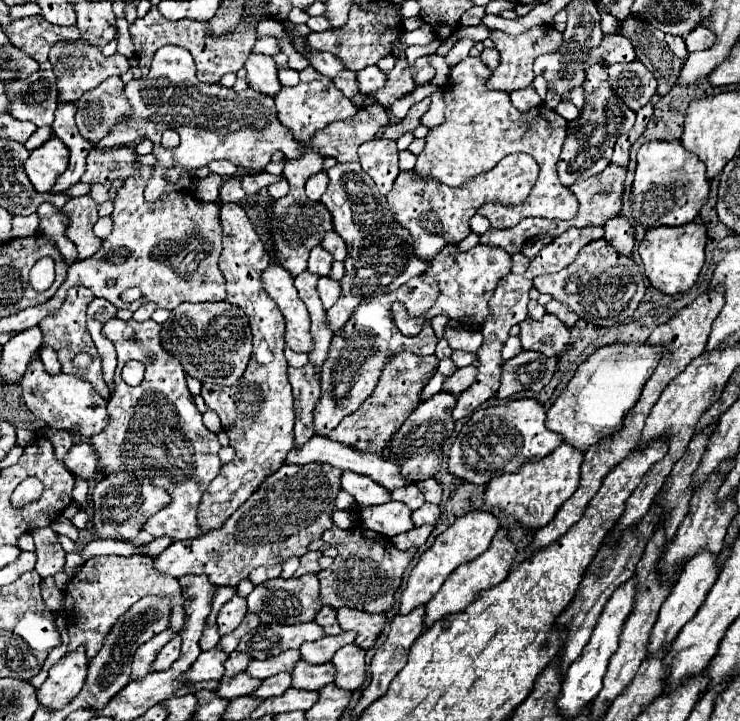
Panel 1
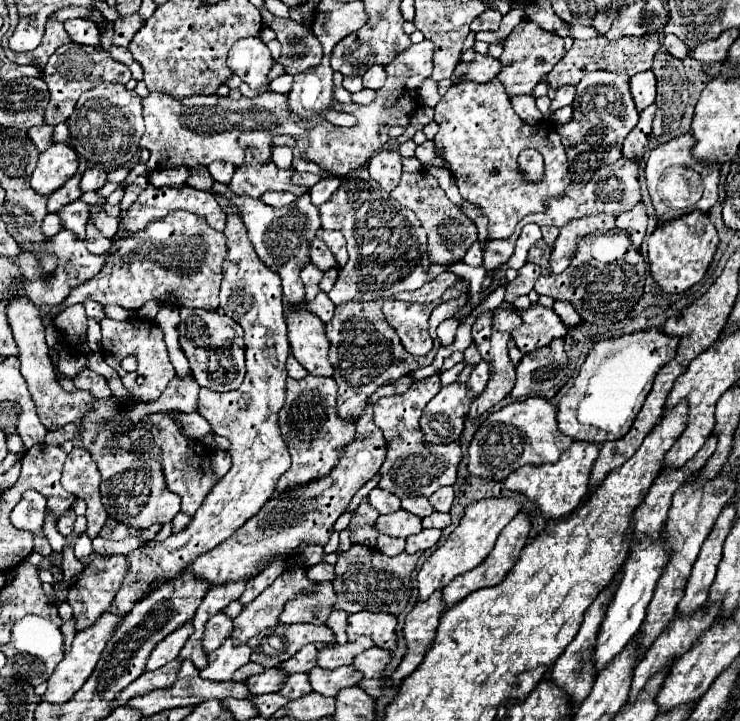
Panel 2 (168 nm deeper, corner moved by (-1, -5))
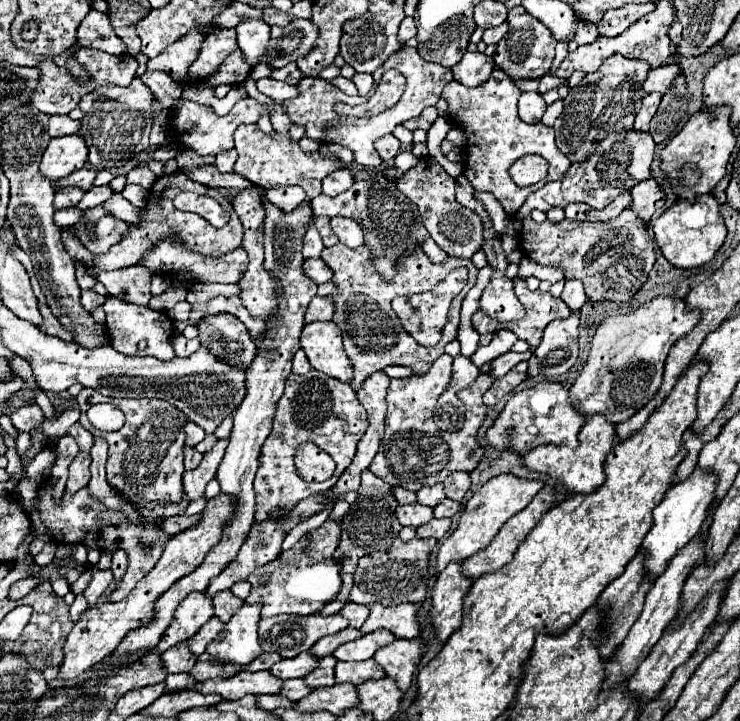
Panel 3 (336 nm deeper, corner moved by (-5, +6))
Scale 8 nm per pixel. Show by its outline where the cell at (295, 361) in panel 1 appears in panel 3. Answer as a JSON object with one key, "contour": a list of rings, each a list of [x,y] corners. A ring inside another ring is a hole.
{"contour":[[[298,350],[294,354],[294,360],[292,360],[292,372],[294,374],[306,374],[310,370],[310,364],[308,364],[308,358],[304,354],[304,350]]]}

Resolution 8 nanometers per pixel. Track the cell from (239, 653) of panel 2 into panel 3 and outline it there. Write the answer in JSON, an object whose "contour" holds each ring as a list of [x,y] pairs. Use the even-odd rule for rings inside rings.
{"contour":[[[242,604],[226,628],[208,644],[206,652],[222,664],[250,664],[264,650],[258,642],[258,620],[262,604]]]}

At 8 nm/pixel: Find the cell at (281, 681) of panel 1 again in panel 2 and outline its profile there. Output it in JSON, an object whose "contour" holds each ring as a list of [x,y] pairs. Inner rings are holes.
{"contour":[[[296,673],[296,675],[288,675],[286,683],[282,685],[282,689],[278,693],[288,699],[298,699],[302,695],[308,695],[310,691],[312,691],[312,687],[306,681],[306,673]]]}

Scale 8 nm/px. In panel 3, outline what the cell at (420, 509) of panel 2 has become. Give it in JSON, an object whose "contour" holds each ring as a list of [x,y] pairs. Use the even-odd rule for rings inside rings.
{"contour":[[[434,484],[434,486],[428,486],[428,488],[422,488],[416,492],[418,494],[418,504],[424,504],[424,506],[436,506],[440,504],[446,494],[444,494],[444,486],[442,484]]]}

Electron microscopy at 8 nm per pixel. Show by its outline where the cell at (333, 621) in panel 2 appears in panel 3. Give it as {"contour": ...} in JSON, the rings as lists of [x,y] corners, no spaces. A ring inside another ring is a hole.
{"contour":[[[348,602],[348,604],[346,604],[346,608],[342,608],[342,612],[340,612],[340,614],[342,614],[342,616],[346,616],[346,618],[350,620],[350,626],[352,626],[352,628],[360,628],[360,626],[366,622],[366,618],[368,618],[370,608],[368,608],[368,606],[364,606],[364,604]]]}

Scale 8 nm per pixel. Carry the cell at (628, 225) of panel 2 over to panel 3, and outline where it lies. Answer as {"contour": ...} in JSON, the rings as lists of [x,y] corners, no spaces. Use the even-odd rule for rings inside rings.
{"contour":[[[648,178],[644,182],[638,182],[634,188],[632,188],[632,208],[634,212],[644,220],[644,222],[650,222],[652,214],[664,206],[664,200],[666,200],[666,194],[664,190],[658,186],[658,182],[654,178]]]}

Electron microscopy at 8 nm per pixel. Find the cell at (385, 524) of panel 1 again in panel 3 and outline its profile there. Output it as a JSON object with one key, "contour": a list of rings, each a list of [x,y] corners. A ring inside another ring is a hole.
{"contour":[[[418,502],[398,506],[396,508],[396,516],[398,516],[402,526],[416,526],[416,528],[426,524],[426,522],[430,522],[434,518],[432,516],[432,508],[430,506],[422,506]]]}

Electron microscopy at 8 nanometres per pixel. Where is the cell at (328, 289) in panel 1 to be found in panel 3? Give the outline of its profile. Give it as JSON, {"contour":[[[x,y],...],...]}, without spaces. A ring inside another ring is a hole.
{"contour":[[[316,296],[312,298],[306,314],[304,314],[304,322],[310,324],[310,322],[318,322],[318,320],[332,320],[332,314],[334,314],[334,304],[330,304],[330,300],[326,296]]]}

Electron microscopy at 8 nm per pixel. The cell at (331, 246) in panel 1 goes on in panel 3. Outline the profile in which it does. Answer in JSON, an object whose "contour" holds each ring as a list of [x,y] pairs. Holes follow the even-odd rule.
{"contour":[[[342,216],[332,218],[332,230],[340,238],[340,242],[346,244],[348,248],[358,248],[364,244],[364,232],[360,224],[352,218],[342,218]]]}

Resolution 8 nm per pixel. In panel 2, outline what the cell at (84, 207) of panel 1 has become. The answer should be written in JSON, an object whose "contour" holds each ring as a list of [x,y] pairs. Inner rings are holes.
{"contour":[[[88,219],[86,223],[86,247],[90,253],[94,255],[104,255],[108,249],[110,249],[110,239],[106,239],[92,223],[92,219]]]}

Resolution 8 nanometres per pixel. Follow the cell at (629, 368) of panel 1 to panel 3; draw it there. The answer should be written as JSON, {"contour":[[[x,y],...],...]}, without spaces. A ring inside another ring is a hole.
{"contour":[[[658,296],[630,314],[604,318],[592,338],[590,356],[570,388],[570,402],[584,414],[602,414],[618,424],[642,410],[660,390],[664,362],[678,338],[700,322],[700,312],[688,312],[680,298]]]}

